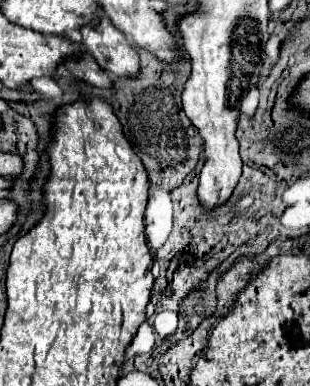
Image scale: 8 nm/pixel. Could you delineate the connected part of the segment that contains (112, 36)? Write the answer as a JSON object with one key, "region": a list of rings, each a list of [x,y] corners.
{"region":[[[107,16],[99,24],[85,24],[81,28],[83,48],[97,60],[97,64],[117,76],[135,76],[139,72],[139,56],[133,44],[117,30]]]}

